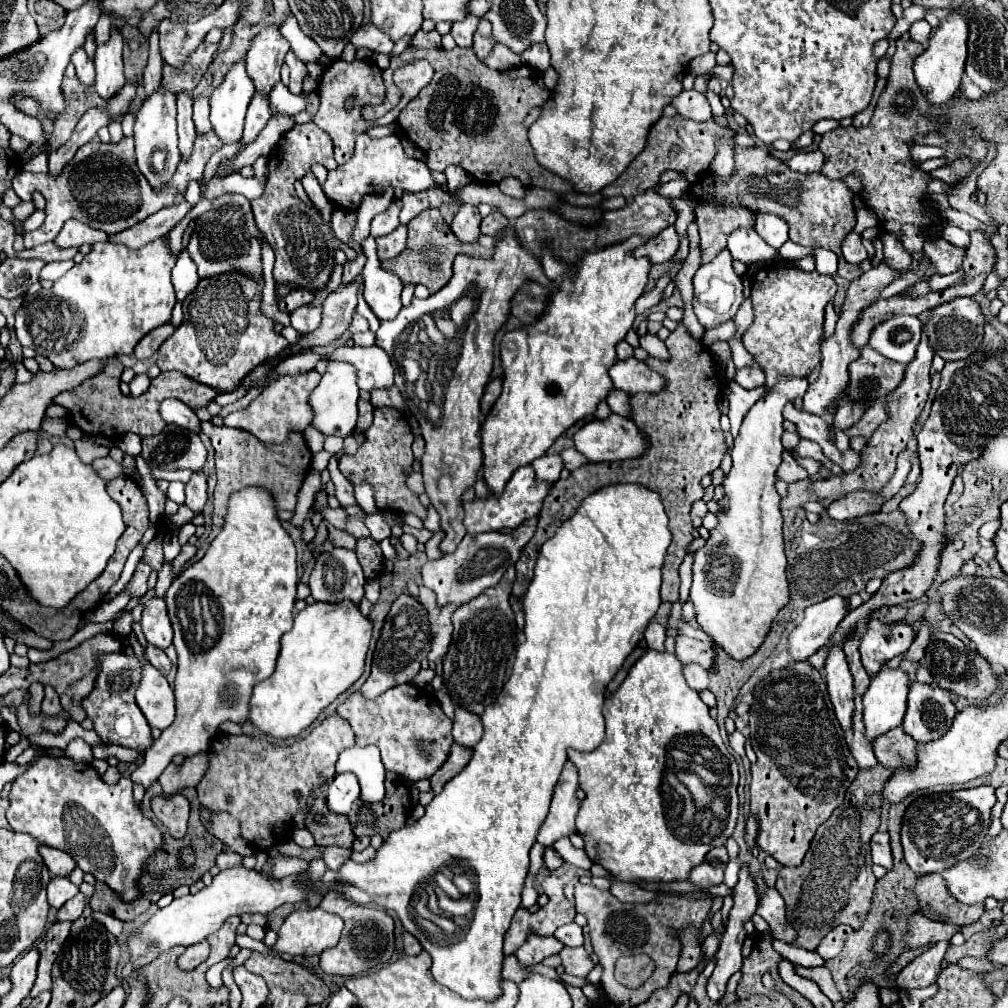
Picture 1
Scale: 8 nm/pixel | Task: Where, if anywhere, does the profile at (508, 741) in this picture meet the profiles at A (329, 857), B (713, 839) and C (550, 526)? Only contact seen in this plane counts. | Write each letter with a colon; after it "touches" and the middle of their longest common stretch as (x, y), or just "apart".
A: touches (339, 867)
B: touches (600, 742)
C: touches (595, 491)

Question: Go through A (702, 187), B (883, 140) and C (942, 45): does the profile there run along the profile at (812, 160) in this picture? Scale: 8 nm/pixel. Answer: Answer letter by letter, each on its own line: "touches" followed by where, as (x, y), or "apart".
A: touches (799, 171)
B: touches (823, 159)
C: apart

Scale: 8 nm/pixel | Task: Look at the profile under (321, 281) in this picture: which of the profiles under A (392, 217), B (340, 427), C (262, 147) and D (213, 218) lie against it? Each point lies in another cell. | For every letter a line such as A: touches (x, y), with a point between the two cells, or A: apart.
A: apart
B: apart
C: touches (280, 139)
D: touches (256, 224)

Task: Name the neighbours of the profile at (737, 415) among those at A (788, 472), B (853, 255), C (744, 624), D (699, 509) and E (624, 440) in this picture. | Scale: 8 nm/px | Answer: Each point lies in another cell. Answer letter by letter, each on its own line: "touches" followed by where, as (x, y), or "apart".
A: apart
B: apart
C: touches (746, 414)
D: apart
E: apart

